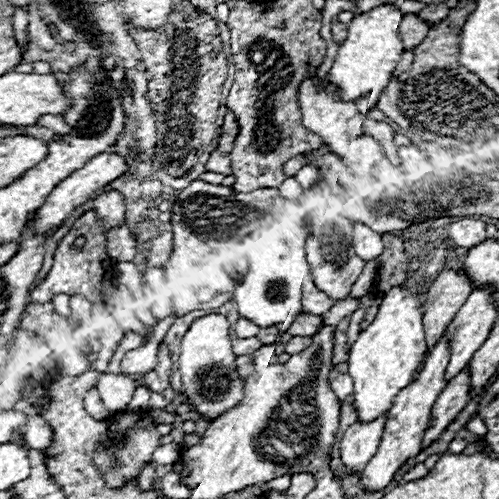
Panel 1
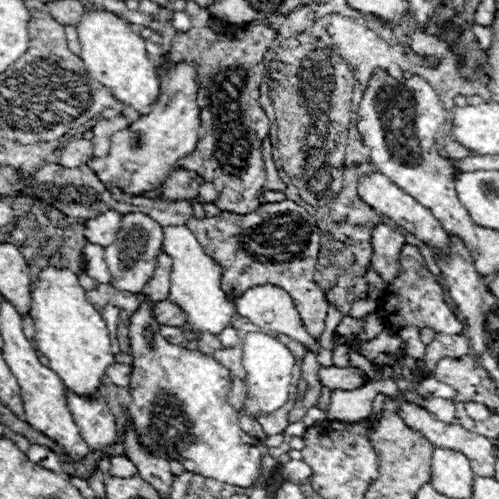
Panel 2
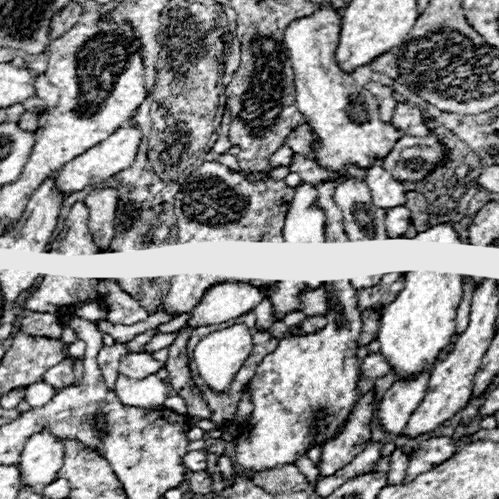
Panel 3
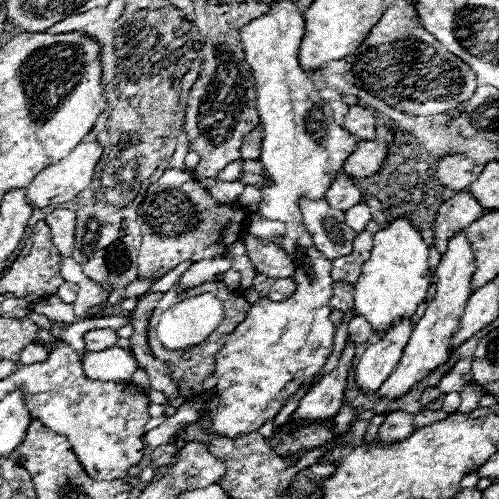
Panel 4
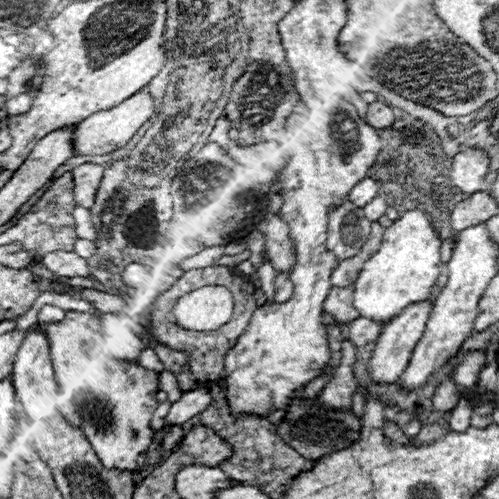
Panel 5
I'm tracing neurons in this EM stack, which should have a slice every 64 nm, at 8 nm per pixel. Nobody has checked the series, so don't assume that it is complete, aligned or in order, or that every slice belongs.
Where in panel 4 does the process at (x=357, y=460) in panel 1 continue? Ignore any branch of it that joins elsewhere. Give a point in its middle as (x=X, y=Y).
(x=377, y=361)

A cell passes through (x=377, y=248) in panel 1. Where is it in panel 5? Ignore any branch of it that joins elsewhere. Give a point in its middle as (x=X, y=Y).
(x=365, y=191)

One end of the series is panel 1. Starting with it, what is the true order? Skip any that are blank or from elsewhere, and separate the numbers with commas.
1, 2, 3, 4, 5

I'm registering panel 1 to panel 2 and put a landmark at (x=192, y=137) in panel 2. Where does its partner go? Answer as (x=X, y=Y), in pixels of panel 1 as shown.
(x=302, y=115)

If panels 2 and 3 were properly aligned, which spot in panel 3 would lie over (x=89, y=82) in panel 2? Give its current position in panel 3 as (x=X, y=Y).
(x=404, y=48)

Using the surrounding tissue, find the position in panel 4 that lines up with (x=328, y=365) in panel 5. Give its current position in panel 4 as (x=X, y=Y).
(x=327, y=359)

